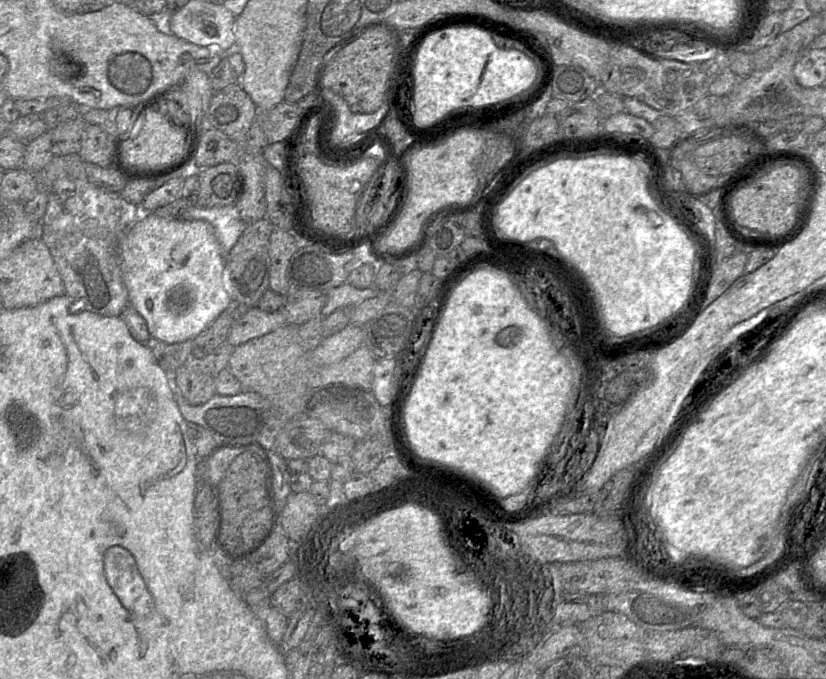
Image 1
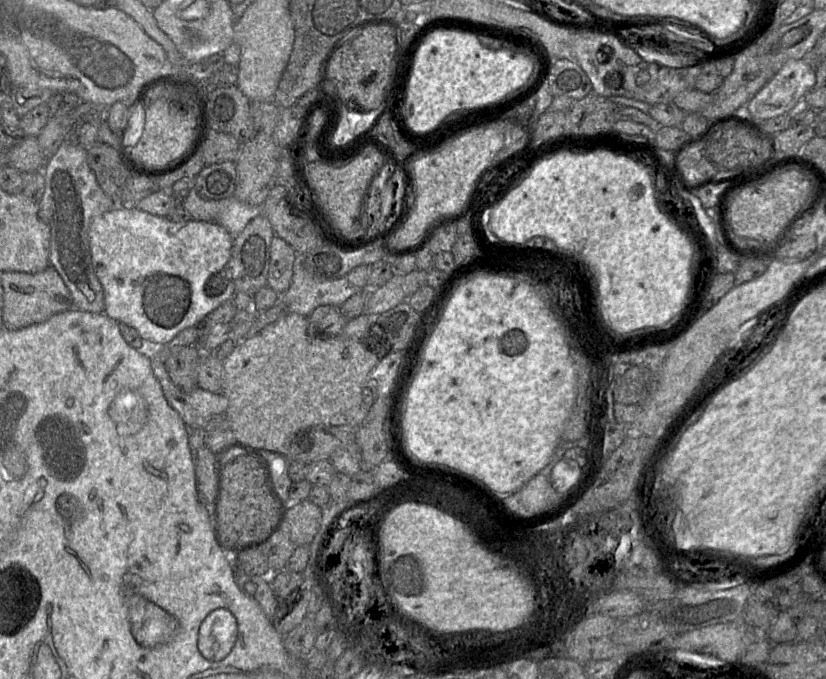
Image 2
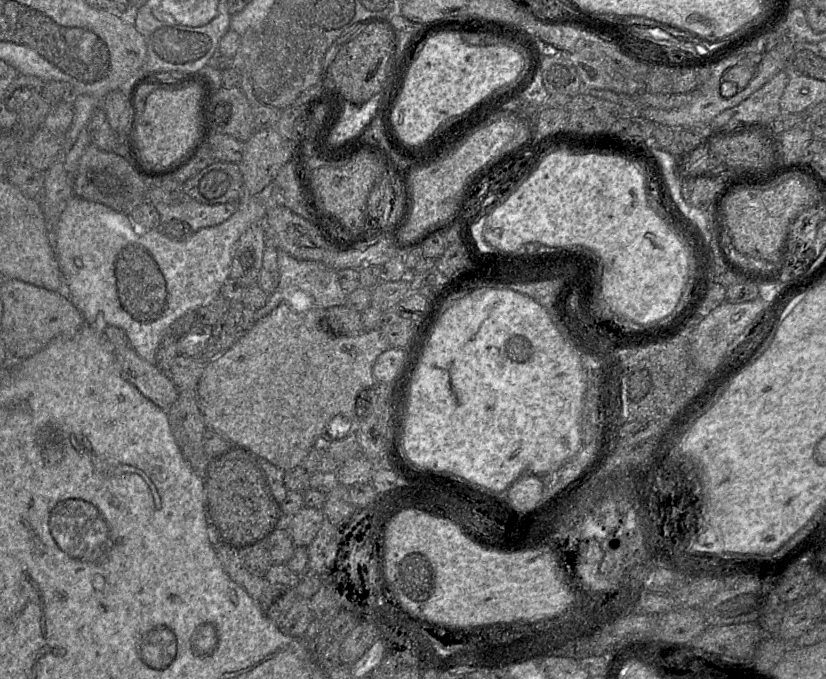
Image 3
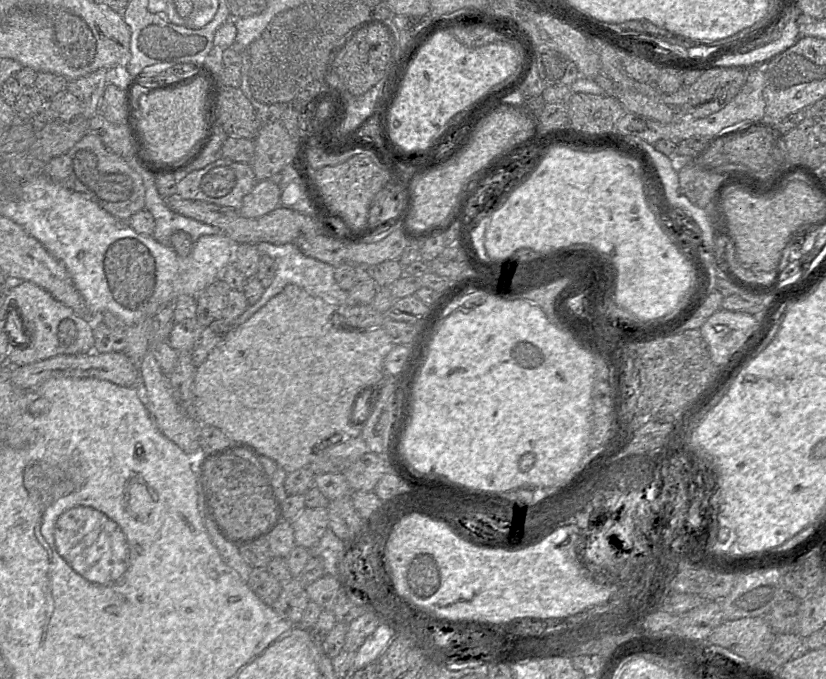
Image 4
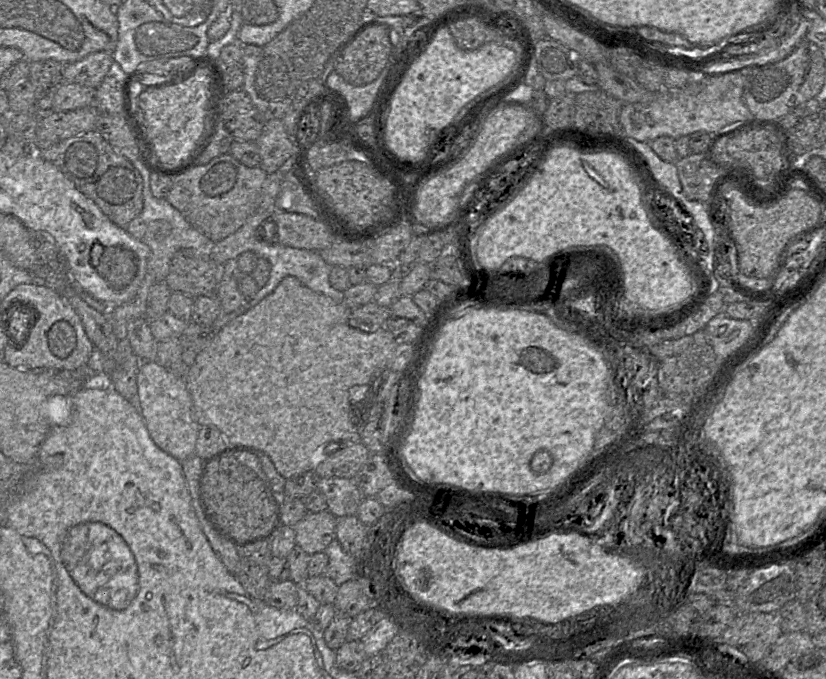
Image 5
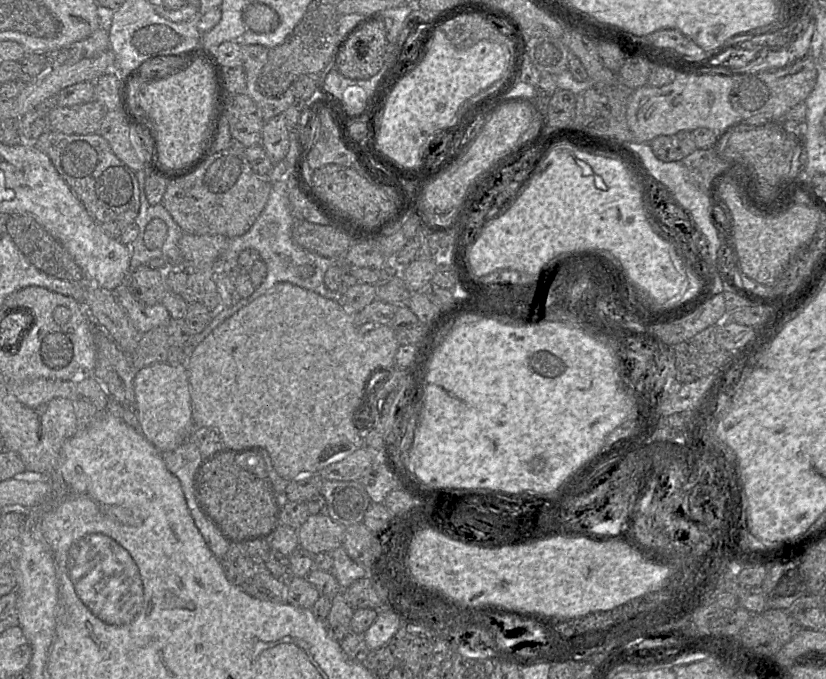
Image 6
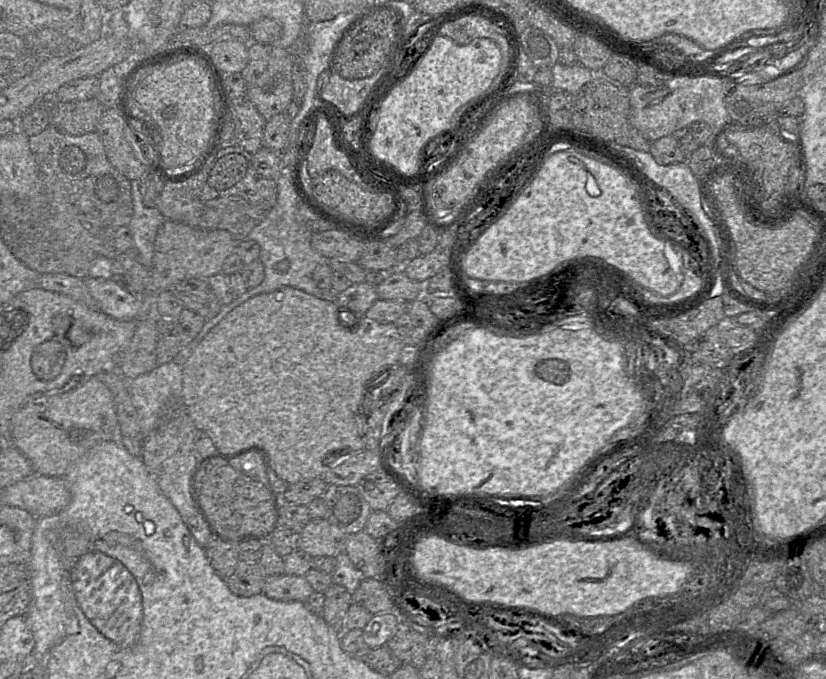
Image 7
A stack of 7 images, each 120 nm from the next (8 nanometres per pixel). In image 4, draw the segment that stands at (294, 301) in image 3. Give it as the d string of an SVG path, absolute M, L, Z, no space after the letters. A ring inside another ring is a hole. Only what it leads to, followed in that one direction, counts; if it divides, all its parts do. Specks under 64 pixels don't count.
M258 243L255 245L260 257L261 255L268 255L274 259L276 271L272 283L265 289L261 298L255 304L249 305L238 317L240 325L259 311L271 298L279 294L288 284L295 284L305 289L309 294L320 297L331 305L341 306L347 303L348 291L343 290L336 282L334 266L305 255L295 243Z

